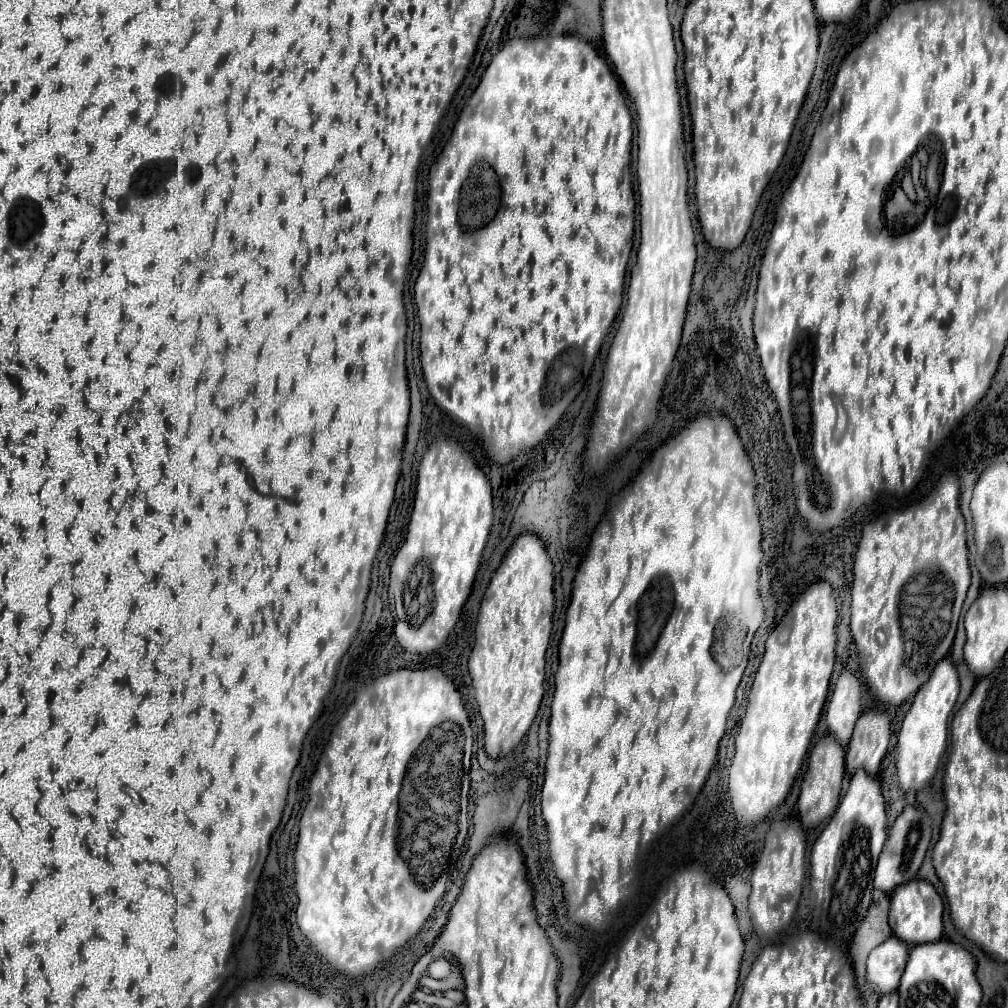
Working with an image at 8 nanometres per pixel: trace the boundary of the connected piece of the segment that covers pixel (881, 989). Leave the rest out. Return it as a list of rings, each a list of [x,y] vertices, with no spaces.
[[[889,936],[867,958],[867,982],[879,994],[895,992],[907,964],[907,956],[909,946],[895,936]]]

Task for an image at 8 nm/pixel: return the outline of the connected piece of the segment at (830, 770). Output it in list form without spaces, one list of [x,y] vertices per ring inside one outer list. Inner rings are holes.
[[[827,734],[825,738],[817,740],[817,744],[811,748],[809,762],[807,762],[807,772],[801,782],[801,794],[799,794],[799,818],[805,828],[815,828],[823,820],[827,820],[837,804],[839,804],[839,794],[841,794],[841,780],[845,772],[845,748],[835,740],[833,734]]]

